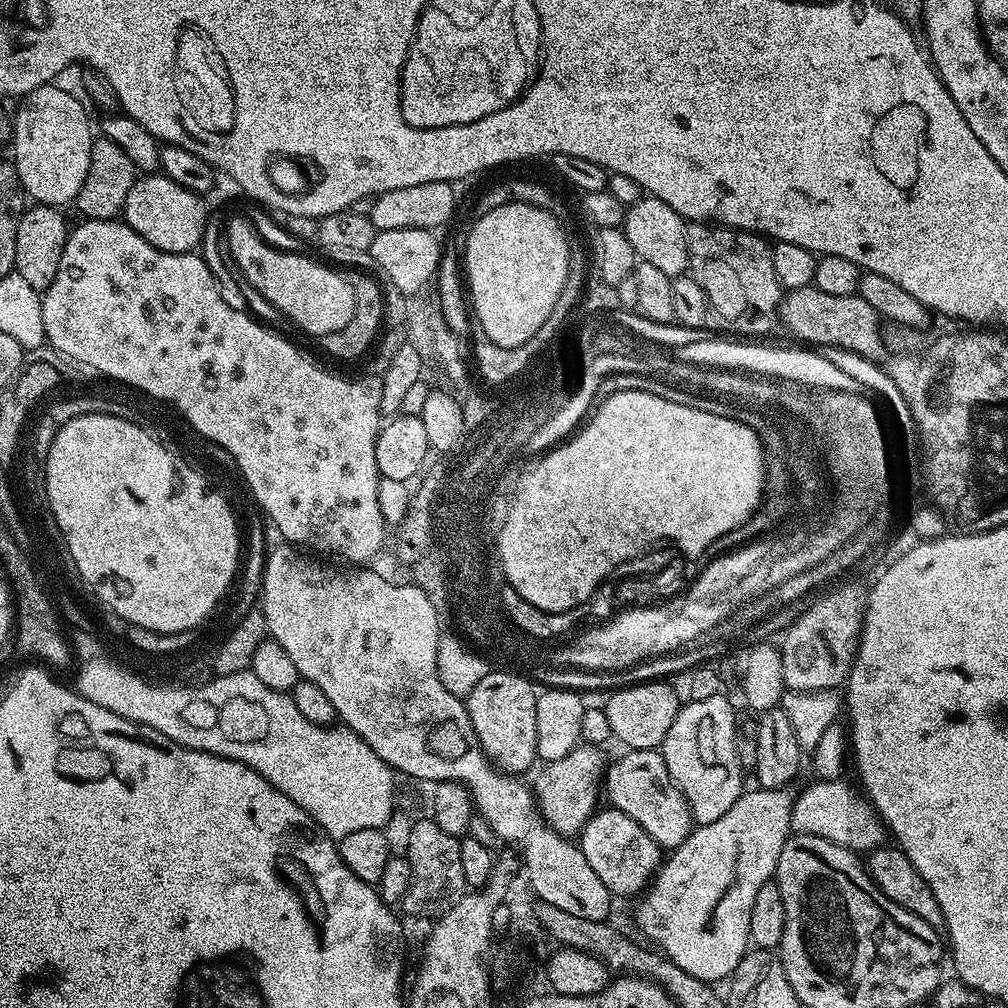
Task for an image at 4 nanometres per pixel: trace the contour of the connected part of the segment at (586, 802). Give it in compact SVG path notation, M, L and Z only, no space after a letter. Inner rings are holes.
M581 742L566 754L566 758L547 761L536 776L536 807L547 824L561 836L575 837L598 811L596 803L602 800L602 781L606 771L606 759L600 752L603 751L597 745Z

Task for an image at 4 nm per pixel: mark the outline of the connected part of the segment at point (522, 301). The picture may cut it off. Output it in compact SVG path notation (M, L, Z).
M504 204L491 210L488 214L482 214L481 217L471 221L472 229L468 232L468 245L462 251L462 268L466 273L466 288L470 293L470 308L474 313L474 320L482 330L485 331L486 338L492 343L496 343L498 347L516 347L522 346L528 339L534 338L534 334L538 334L538 326L542 326L542 322L546 322L550 310L554 310L554 302L558 302L558 294L562 294L562 286L566 282L570 271L568 265L568 240L564 237L564 228L556 221L555 211L539 208L538 206L530 206L529 204Z

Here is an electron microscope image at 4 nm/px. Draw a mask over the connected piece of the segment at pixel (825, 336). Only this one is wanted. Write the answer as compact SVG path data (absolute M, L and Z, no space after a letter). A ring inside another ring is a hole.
M814 287L794 288L783 293L778 320L808 346L829 344L834 350L852 351L862 358L883 361L886 353L886 336L882 331L882 317L859 294L834 298L834 294L822 294Z

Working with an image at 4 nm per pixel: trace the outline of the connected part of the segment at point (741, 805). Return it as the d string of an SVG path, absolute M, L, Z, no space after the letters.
M757 787L755 791L745 791L739 796L734 802L734 806L730 806L730 810L726 810L726 814L722 814L722 818L718 818L718 822L710 822L709 824L693 827L692 833L686 838L686 842L682 842L682 846L671 849L667 853L666 859L656 869L656 874L652 877L652 883L648 885L646 891L638 900L640 905L636 908L636 924L644 931L645 937L643 936L643 939L651 942L657 949L662 950L686 974L693 975L694 978L707 982L717 982L716 980L727 981L732 973L735 972L738 962L742 962L744 953L749 951L750 906L754 906L754 898L758 895L758 890L762 890L762 886L775 877L776 867L778 866L778 854L782 854L782 846L788 841L788 837L792 832L793 793L788 788Z

